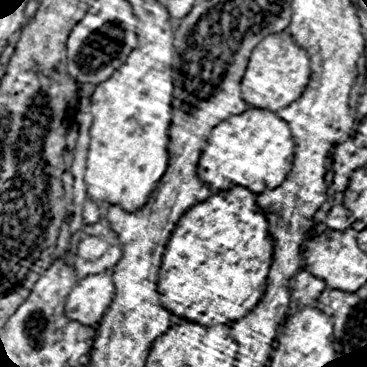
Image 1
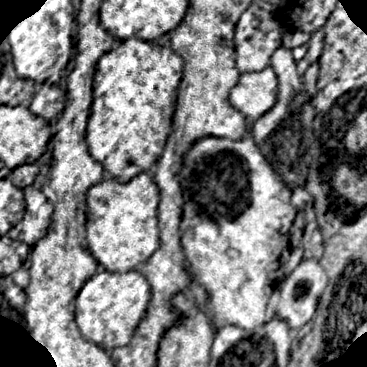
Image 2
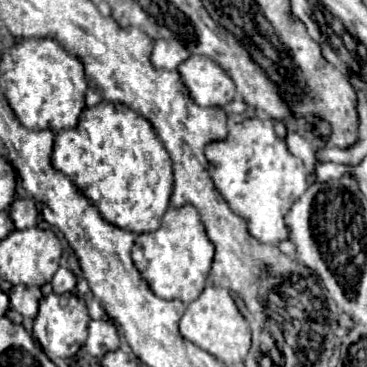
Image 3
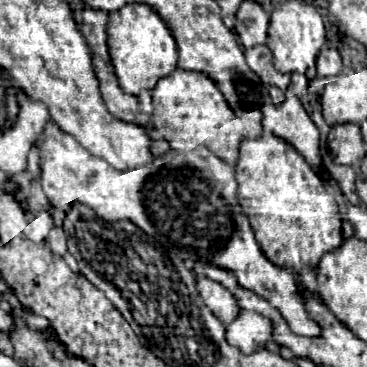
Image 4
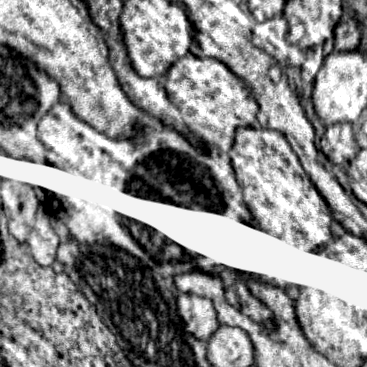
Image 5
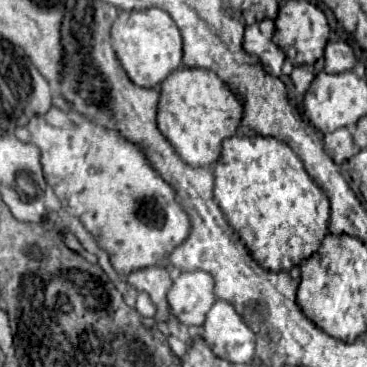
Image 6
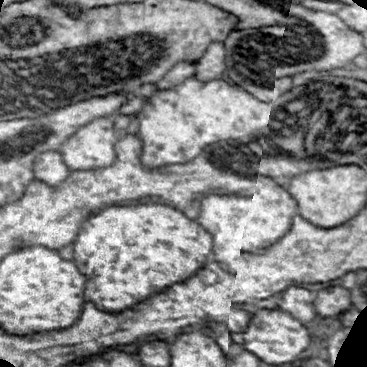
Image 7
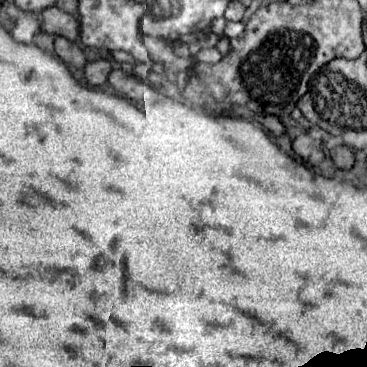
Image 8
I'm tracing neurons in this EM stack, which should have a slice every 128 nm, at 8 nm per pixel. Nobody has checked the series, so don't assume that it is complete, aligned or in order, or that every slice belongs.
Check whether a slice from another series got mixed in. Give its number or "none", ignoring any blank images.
8

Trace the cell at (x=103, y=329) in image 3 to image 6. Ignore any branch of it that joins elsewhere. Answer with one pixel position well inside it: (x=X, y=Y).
(x=258, y=39)

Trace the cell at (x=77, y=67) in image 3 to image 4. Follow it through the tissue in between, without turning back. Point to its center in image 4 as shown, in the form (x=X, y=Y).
(x=358, y=284)

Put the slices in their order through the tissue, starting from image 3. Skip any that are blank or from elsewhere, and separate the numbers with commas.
3, 7, 1, 6, 2, 5, 4

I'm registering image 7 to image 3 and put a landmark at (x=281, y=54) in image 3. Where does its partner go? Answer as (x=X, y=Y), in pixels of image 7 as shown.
(x=94, y=58)

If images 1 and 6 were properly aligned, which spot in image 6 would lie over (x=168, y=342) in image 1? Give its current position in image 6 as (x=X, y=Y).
(x=304, y=288)

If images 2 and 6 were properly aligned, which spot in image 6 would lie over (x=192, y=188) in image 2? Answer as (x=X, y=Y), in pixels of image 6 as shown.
(x=174, y=186)

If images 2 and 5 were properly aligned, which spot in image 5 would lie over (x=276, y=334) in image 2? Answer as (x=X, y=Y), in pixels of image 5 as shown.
(x=14, y=135)

